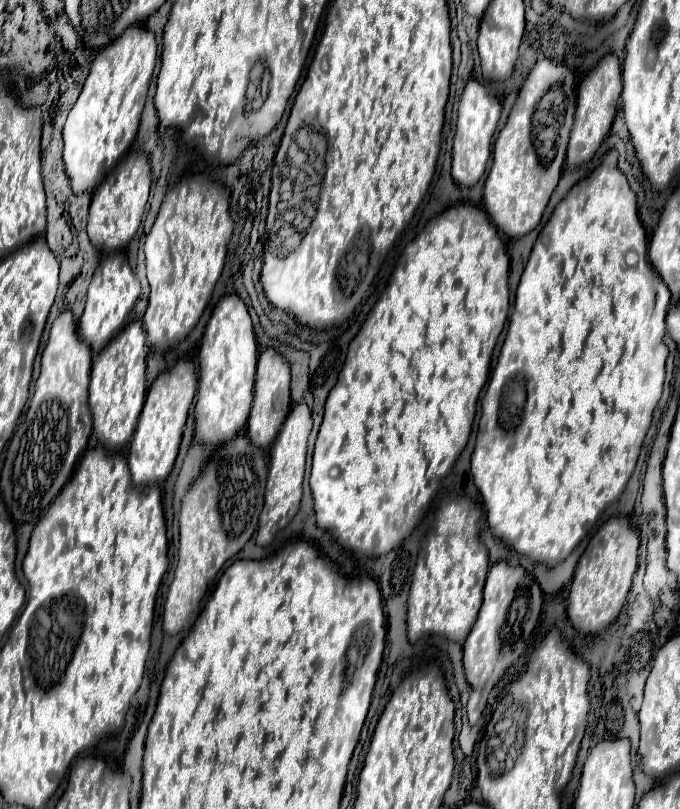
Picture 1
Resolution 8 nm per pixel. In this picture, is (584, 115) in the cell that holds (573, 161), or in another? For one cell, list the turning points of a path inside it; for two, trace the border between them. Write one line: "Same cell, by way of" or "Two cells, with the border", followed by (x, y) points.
Same cell, by way of (576, 138)

